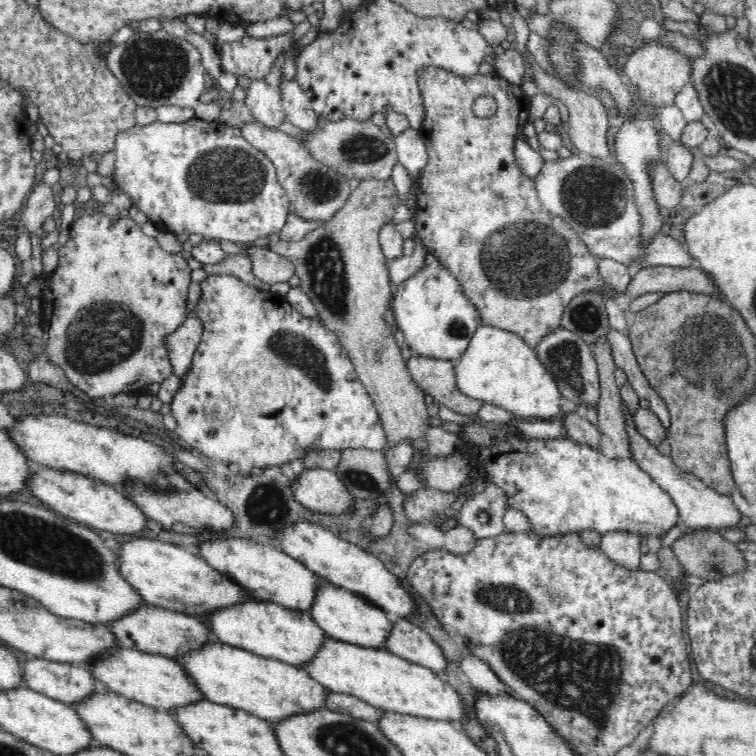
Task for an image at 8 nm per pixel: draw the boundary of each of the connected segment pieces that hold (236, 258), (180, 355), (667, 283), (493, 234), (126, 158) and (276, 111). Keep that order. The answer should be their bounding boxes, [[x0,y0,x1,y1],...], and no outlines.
[[190,253,271,291],[164,316,202,378],[624,266,717,298],[414,67,620,349],[114,117,291,242],[245,79,286,131]]

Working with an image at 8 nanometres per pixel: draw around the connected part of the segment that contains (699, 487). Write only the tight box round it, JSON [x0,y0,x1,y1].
[624,405,742,530]

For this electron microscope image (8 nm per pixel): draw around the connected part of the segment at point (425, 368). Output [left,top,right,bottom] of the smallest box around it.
[406,354,483,414]

